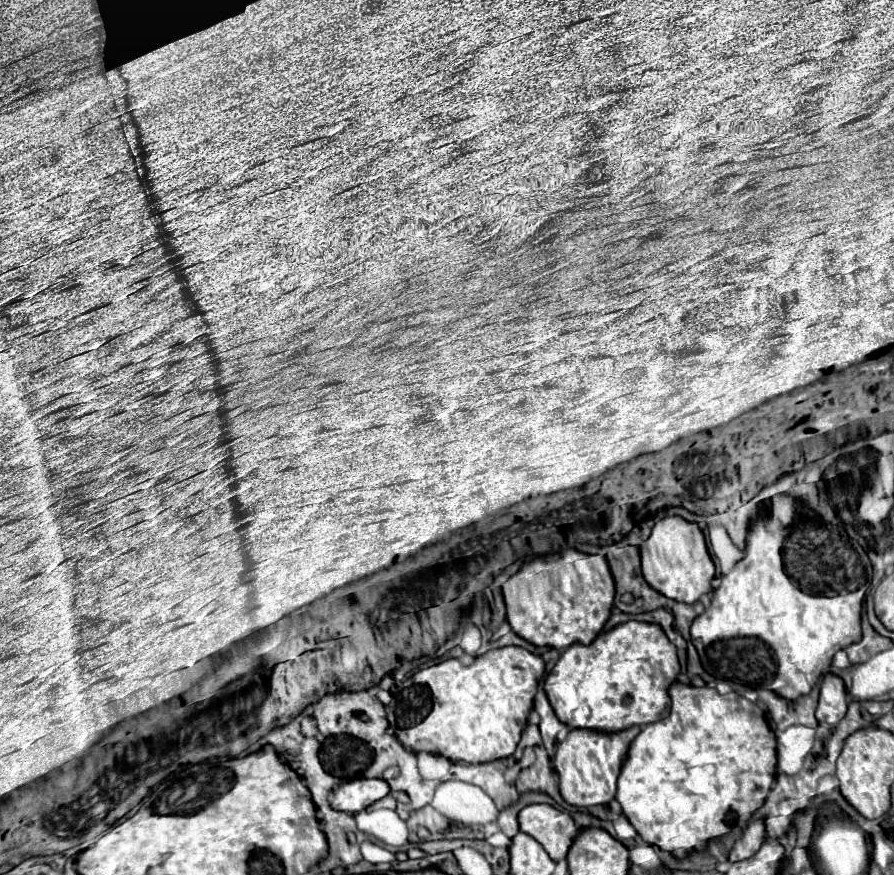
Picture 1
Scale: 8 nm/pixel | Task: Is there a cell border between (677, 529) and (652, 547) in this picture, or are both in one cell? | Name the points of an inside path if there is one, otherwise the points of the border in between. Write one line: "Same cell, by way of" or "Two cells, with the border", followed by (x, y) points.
Same cell, by way of (664, 543)

